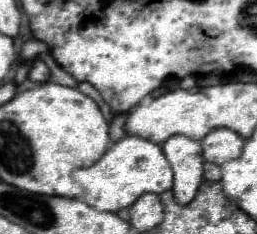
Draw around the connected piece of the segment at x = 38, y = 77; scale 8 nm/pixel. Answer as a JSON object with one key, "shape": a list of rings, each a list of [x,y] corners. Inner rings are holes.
{"shape":[[[35,57],[29,65],[29,79],[35,83],[45,83],[49,79],[49,67],[41,57]]]}

